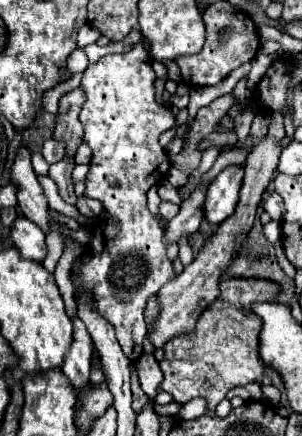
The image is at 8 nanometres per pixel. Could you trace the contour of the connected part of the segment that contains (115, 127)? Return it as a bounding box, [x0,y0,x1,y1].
[80,42,174,360]

